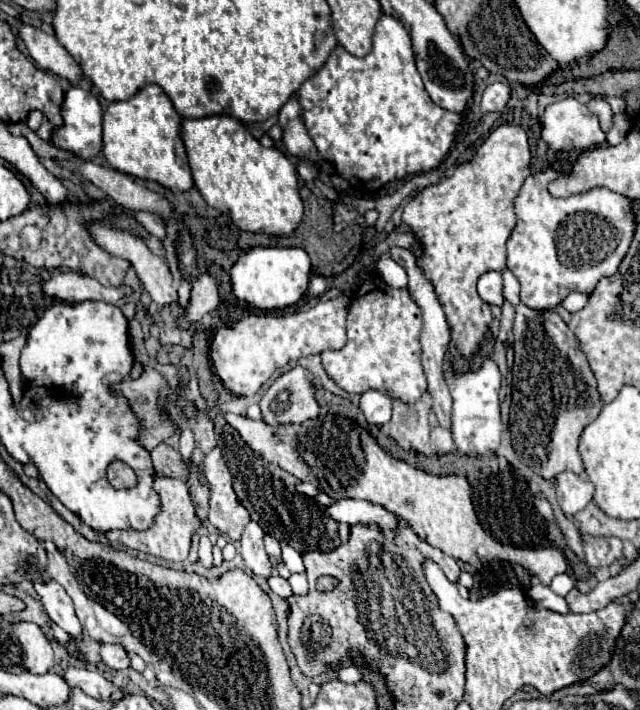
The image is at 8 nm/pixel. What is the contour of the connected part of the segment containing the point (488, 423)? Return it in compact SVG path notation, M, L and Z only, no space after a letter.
M486 359L482 367L476 373L464 373L454 375L448 369L448 363L444 363L446 371L446 383L454 399L452 409L452 437L456 447L470 455L470 453L494 453L500 445L500 433L502 433L502 421L500 421L500 371L492 359Z

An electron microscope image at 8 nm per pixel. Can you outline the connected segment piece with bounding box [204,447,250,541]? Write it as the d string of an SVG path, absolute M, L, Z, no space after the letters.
M216 447L204 459L204 477L210 483L208 521L220 533L238 541L244 525L250 521L250 515L240 505L232 489L232 475L222 459L222 453L218 453Z

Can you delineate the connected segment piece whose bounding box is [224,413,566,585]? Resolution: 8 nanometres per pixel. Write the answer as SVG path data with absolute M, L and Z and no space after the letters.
M226 413L224 415L226 421L242 435L242 439L252 447L252 451L262 457L264 461L276 463L278 467L286 469L288 473L292 473L294 477L298 477L300 481L304 481L304 477L312 471L320 471L322 467L326 467L334 479L338 479L340 487L344 489L342 497L344 499L364 499L370 501L374 505L382 505L388 511L392 511L394 515L402 517L412 529L414 533L424 539L426 543L430 543L432 547L440 549L444 555L450 555L454 559L460 559L464 563L470 563L474 567L478 567L478 563L490 563L490 561L510 561L510 563L518 563L524 569L528 569L542 585L550 585L552 577L558 573L566 571L566 561L562 557L562 553L558 549L552 547L542 547L542 549L520 549L520 547L510 547L508 549L494 541L480 525L476 511L472 507L472 489L466 477L458 477L458 475L430 475L422 469L410 467L404 461L394 459L392 455L388 455L384 449L380 449L380 445L372 439L370 435L370 447L366 443L364 447L364 439L368 437L368 433L352 419L342 417L342 415L324 415L320 419L312 419L312 421L304 421L304 423L288 423L288 425L268 425L264 421L254 421L250 417L244 415L234 415L234 413Z

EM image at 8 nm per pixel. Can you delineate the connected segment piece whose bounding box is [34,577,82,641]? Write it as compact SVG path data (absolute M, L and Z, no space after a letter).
M40 579L34 583L36 591L42 597L42 603L50 615L50 619L54 623L58 623L66 633L70 633L70 637L74 641L80 641L82 637L82 625L74 613L74 605L72 599L66 595L66 591L62 589L62 585L58 585L56 581L46 581Z

